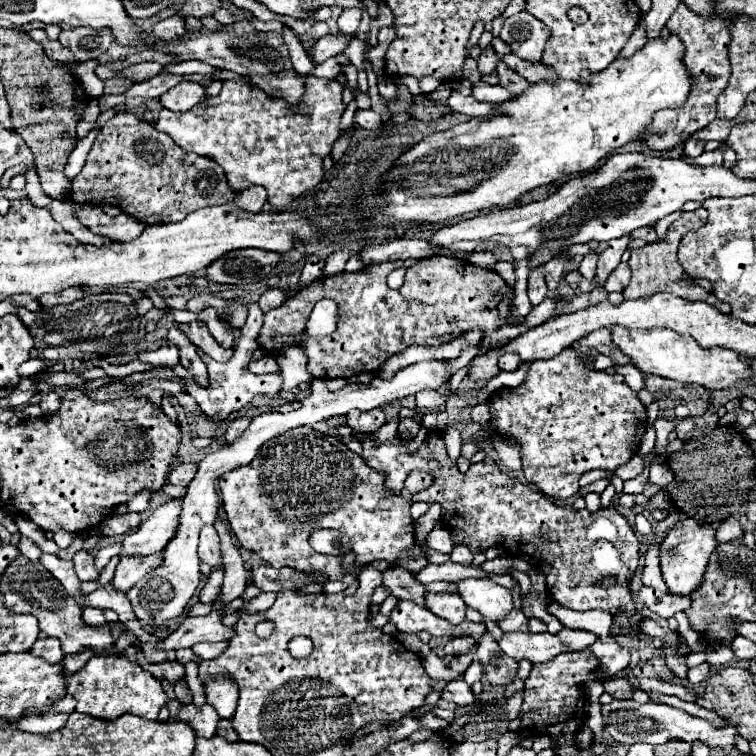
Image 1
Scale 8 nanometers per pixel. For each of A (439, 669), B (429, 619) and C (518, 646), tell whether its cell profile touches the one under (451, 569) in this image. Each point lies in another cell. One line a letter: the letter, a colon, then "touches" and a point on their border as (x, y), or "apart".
A: apart
B: apart
C: apart

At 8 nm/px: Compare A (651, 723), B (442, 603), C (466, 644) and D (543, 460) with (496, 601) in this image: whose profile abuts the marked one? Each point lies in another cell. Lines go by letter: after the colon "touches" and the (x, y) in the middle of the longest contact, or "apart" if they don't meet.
A: apart
B: touches (462, 599)
C: apart
D: apart

